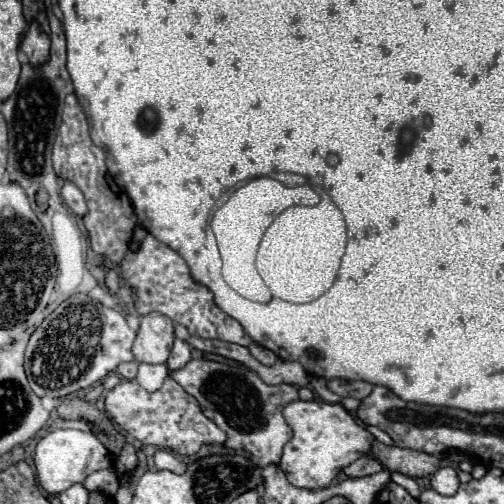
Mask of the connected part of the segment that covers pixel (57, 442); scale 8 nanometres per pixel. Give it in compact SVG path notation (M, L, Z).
M76 391L65 398L52 398L51 396L38 396L42 401L42 408L48 410L48 419L57 415L57 421L46 421L44 426L32 436L37 439L37 446L33 454L34 466L38 480L42 484L42 488L52 494L58 496L60 492L68 490L72 484L84 482L92 472L102 469L112 469L117 456L108 454L108 450L102 446L102 442L96 438L96 432L90 430L80 430L80 428L70 428L66 426L66 422L76 422L82 418L62 418L60 416L60 406L64 400L72 400L72 398L80 398L84 400L85 391Z

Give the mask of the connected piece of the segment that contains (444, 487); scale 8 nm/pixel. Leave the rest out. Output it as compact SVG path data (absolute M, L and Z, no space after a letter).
M440 468L432 474L432 488L444 496L454 496L460 486L454 468Z

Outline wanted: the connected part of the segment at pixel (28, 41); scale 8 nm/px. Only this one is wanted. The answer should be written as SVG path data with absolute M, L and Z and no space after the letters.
M30 22L28 30L22 36L20 48L26 52L30 64L42 64L48 60L48 52L50 52L50 38L48 34L42 32L38 22Z

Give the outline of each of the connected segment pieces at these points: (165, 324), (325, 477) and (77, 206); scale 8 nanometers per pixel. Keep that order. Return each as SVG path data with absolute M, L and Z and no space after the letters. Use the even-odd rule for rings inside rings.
M158 312L142 316L138 336L132 346L136 362L164 364L170 356L174 342L174 322Z
M296 400L282 408L286 424L292 428L292 440L284 446L280 468L288 476L288 482L296 488L318 490L332 484L332 480L354 460L368 454L374 436L340 406L326 402Z
M66 180L64 186L60 188L60 196L64 198L66 206L68 206L74 214L78 214L78 216L84 216L84 214L86 214L86 202L84 202L84 196L82 196L82 192L80 192L70 180Z

